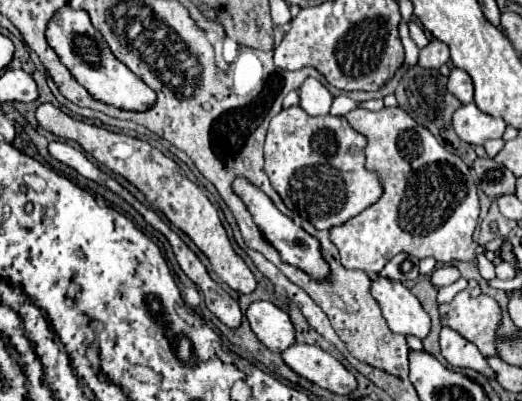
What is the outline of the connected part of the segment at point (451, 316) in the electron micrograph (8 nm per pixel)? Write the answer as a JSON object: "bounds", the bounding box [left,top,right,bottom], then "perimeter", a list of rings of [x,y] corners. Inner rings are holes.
{"bounds":[439,291,501,357],"perimeter":[[[461,291],[451,303],[439,305],[439,313],[443,325],[455,329],[467,341],[475,343],[485,357],[497,353],[495,335],[501,315],[493,297],[481,293],[479,297],[471,299],[469,291]]]}

